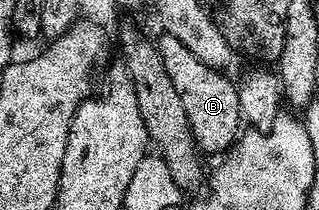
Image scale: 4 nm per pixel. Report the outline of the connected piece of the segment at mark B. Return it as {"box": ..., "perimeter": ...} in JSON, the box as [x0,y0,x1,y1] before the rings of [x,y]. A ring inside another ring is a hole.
{"box":[158,35,242,154],"perimeter":[[[167,35],[161,38],[158,48],[162,55],[162,63],[166,63],[166,71],[174,87],[184,95],[184,106],[197,146],[205,154],[223,154],[236,144],[242,132],[237,82],[231,81],[228,78],[231,76],[225,75],[221,70],[211,69],[206,63],[202,63],[202,59],[198,59],[198,55],[193,55],[180,40]]]}

